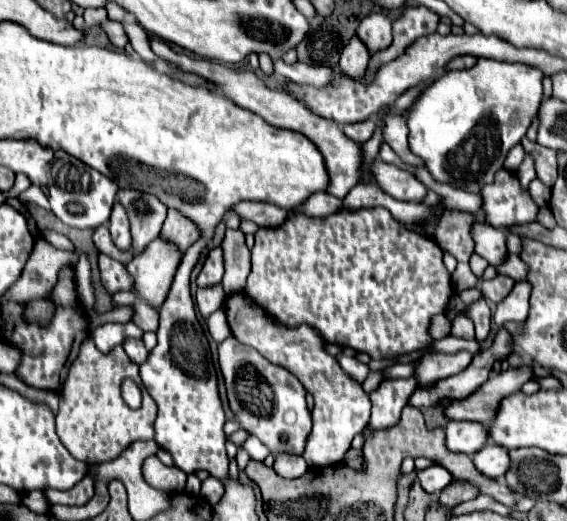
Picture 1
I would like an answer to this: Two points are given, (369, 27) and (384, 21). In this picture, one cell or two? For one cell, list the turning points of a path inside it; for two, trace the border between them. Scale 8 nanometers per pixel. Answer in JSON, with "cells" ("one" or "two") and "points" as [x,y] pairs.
{"cells":"one","points":[[376,22]]}

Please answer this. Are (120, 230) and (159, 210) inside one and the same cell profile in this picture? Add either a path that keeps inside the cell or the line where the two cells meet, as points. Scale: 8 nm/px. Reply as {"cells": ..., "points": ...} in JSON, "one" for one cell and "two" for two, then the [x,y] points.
{"cells":"two","points":[[116,200],[122,203],[122,206],[124,206],[129,216],[131,233],[133,238],[133,244],[131,249]]}

